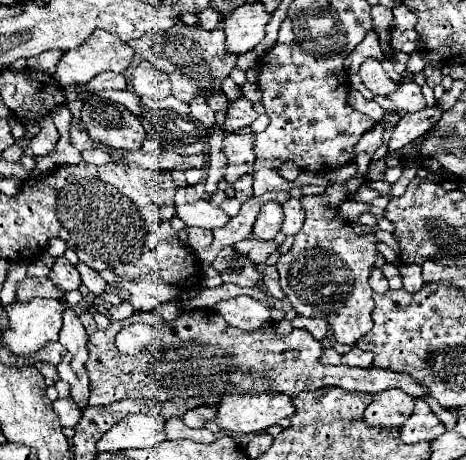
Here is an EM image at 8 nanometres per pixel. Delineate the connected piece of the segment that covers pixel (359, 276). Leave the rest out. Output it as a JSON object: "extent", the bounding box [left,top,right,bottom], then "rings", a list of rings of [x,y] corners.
{"extent":[276,183,378,345],"rings":[[[338,183],[328,185],[322,197],[302,197],[306,221],[296,235],[292,249],[280,255],[276,267],[280,273],[280,285],[298,315],[326,319],[338,343],[356,345],[356,341],[372,329],[370,313],[374,301],[368,277],[378,257],[378,239],[372,233],[354,233],[352,225],[340,217],[336,205],[344,197],[346,189]]]}

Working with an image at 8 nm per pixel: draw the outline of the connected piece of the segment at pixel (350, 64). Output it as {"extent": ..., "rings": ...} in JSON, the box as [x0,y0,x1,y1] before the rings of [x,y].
{"extent":[346,31,384,73],"rings":[[[368,31],[366,37],[364,37],[364,41],[360,45],[356,45],[356,49],[346,57],[346,71],[348,73],[358,73],[360,65],[366,59],[384,61],[384,53],[380,49],[380,41],[378,41],[378,37],[376,37],[374,31]]]}

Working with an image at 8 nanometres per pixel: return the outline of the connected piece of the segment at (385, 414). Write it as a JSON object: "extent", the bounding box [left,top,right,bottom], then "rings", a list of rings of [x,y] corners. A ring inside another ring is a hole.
{"extent":[364,389,414,427],"rings":[[[386,389],[374,395],[374,401],[366,407],[364,419],[368,425],[400,427],[412,415],[414,397],[400,389]]]}

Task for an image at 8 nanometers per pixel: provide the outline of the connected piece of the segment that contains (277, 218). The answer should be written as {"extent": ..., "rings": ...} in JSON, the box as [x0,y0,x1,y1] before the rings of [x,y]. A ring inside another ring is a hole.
{"extent":[252,201,284,239],"rings":[[[266,201],[260,209],[260,215],[254,223],[254,231],[252,231],[252,237],[254,239],[274,239],[276,233],[280,231],[280,225],[282,225],[282,219],[284,219],[284,211],[282,211],[282,205],[276,203],[276,201]]]}

